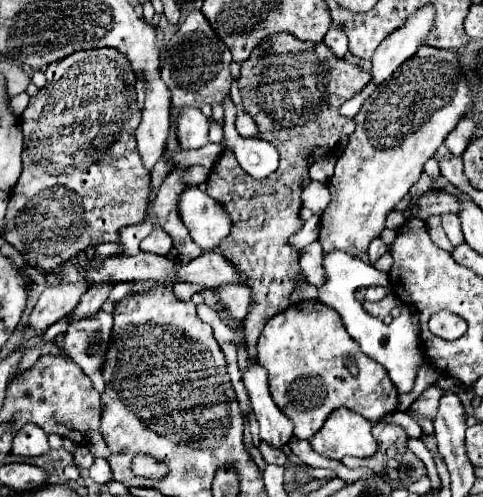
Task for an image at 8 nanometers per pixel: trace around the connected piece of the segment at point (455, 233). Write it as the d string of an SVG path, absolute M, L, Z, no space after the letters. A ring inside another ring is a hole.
M447 213L447 215L441 215L441 219L443 219L443 229L445 229L445 233L447 233L449 241L451 241L453 245L459 245L459 243L463 243L465 239L463 239L463 231L461 231L459 217L457 217L457 215L451 215L451 213Z

